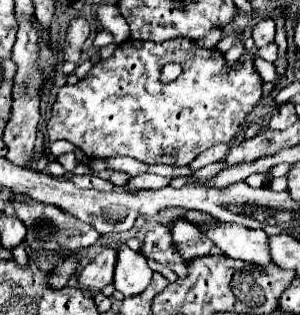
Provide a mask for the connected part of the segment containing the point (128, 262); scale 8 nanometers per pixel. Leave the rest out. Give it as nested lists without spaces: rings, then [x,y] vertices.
[[[125,243],[109,245],[117,251],[119,261],[115,267],[115,289],[121,291],[125,297],[139,295],[147,289],[153,271],[147,265],[147,259],[139,251],[131,251]]]

